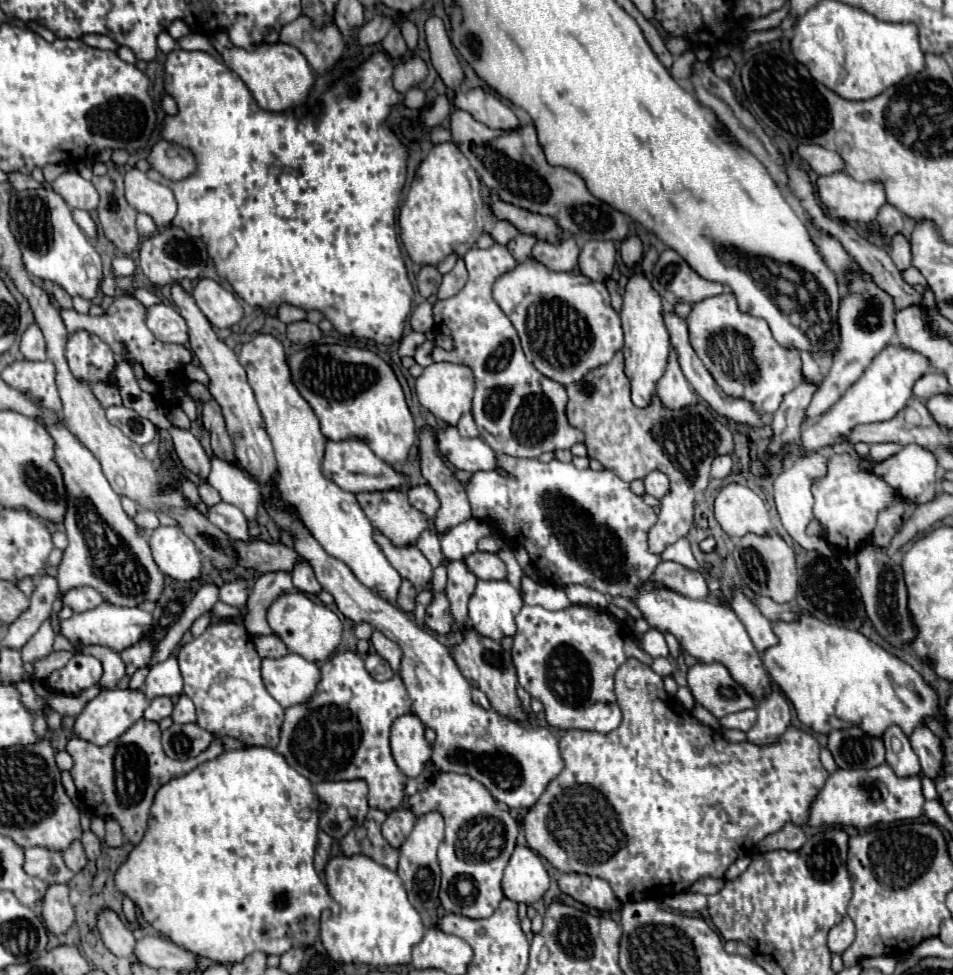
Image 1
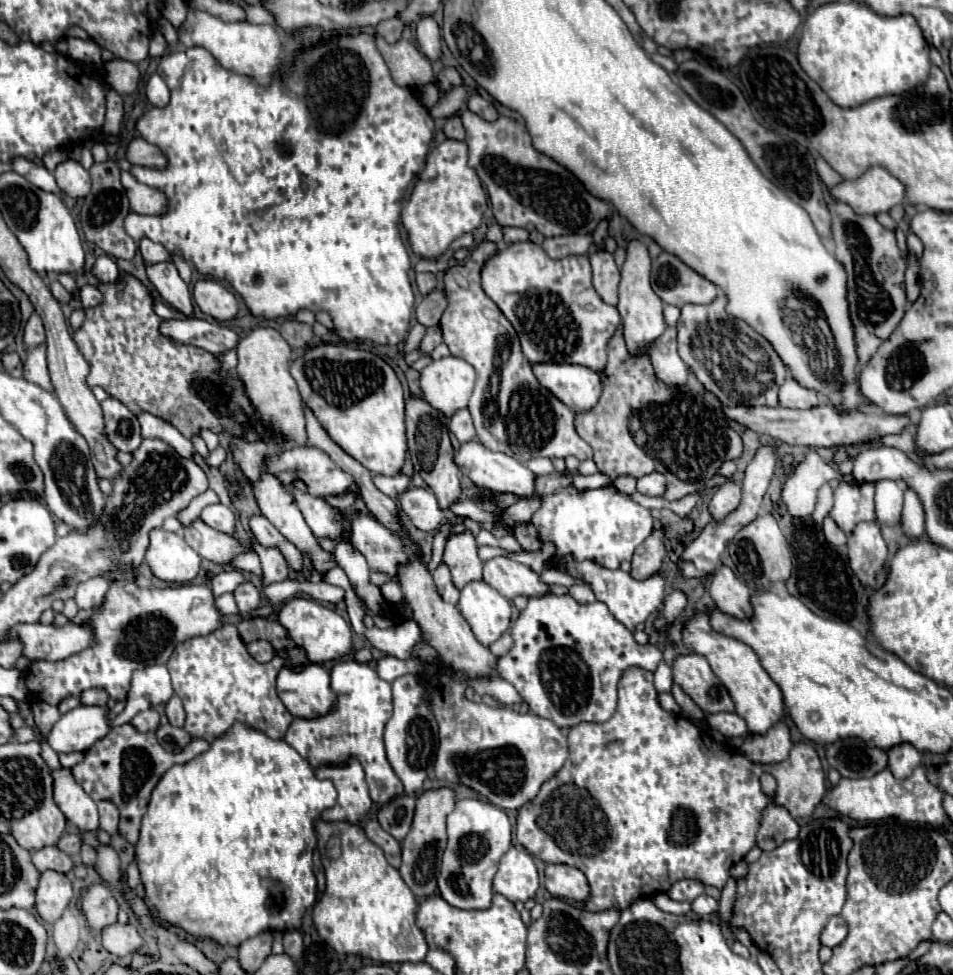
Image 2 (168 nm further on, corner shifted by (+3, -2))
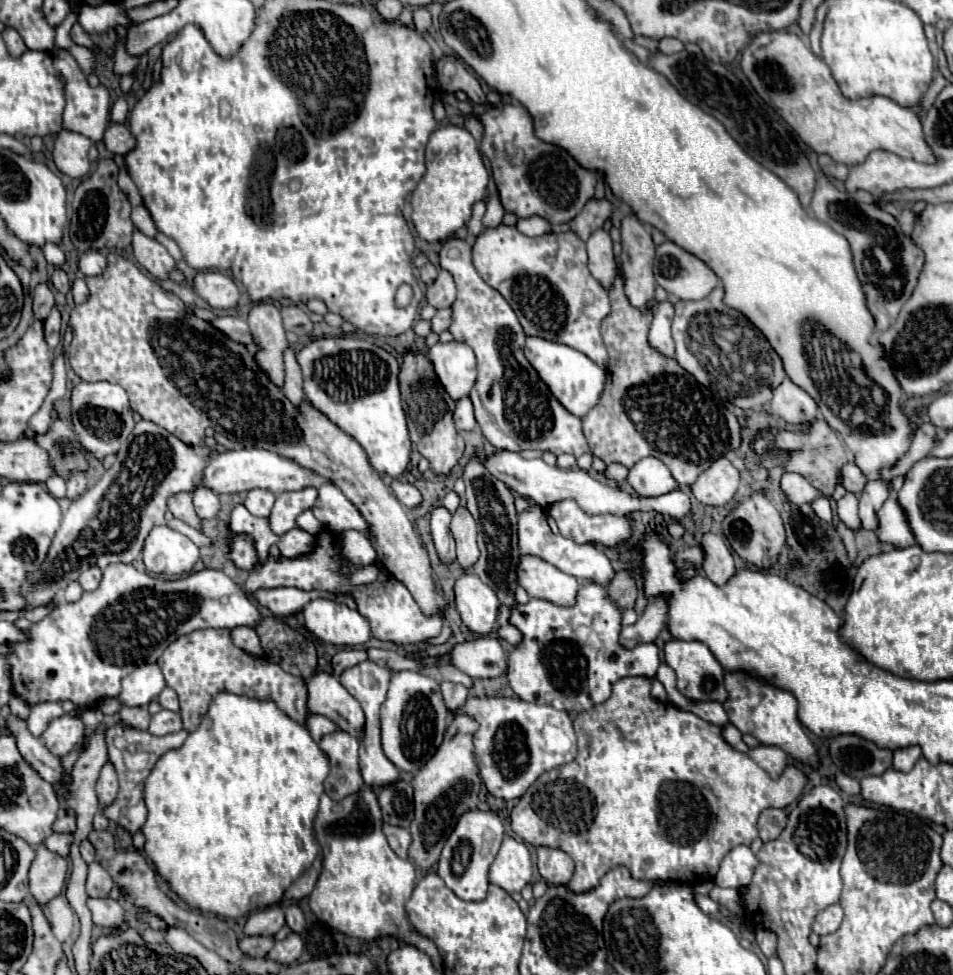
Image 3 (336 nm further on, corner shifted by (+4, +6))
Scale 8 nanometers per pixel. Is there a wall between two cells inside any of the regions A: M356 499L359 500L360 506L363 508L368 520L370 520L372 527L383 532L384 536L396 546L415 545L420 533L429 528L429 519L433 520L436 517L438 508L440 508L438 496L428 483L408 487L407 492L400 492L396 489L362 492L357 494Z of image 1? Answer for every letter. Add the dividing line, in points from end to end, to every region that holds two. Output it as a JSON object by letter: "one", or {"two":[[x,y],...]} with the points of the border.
{"A":{"two":[[406,492],[408,502],[416,510],[421,511],[428,519]]}}

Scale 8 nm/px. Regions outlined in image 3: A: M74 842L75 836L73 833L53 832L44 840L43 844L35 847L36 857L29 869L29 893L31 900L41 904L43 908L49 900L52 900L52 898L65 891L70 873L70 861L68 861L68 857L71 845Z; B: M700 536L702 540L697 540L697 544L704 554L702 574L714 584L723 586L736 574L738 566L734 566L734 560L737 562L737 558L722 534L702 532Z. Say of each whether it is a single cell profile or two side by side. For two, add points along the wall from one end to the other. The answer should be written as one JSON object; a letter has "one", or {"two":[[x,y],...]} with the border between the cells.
{"A":{"two":[[44,843],[52,852],[59,853],[67,858]]},"B":"one"}

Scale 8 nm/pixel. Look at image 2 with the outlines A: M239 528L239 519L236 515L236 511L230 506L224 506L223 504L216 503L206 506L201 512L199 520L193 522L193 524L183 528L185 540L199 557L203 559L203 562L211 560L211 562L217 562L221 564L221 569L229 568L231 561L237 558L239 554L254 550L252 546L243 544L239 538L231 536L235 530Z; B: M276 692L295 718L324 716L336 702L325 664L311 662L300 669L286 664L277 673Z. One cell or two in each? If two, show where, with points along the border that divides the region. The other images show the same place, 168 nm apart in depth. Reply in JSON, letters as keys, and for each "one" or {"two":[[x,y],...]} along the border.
{"A":{"two":[[199,519],[202,519],[211,527],[230,535]]},"B":"one"}

